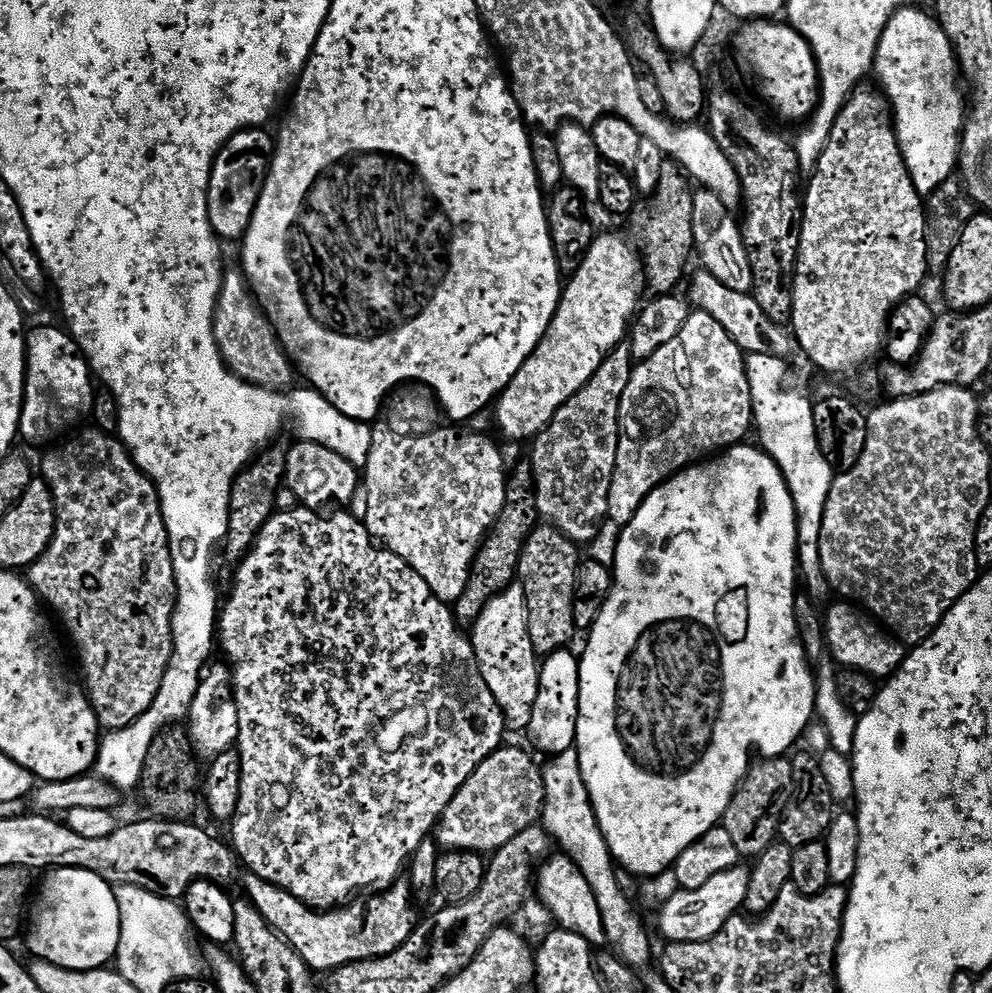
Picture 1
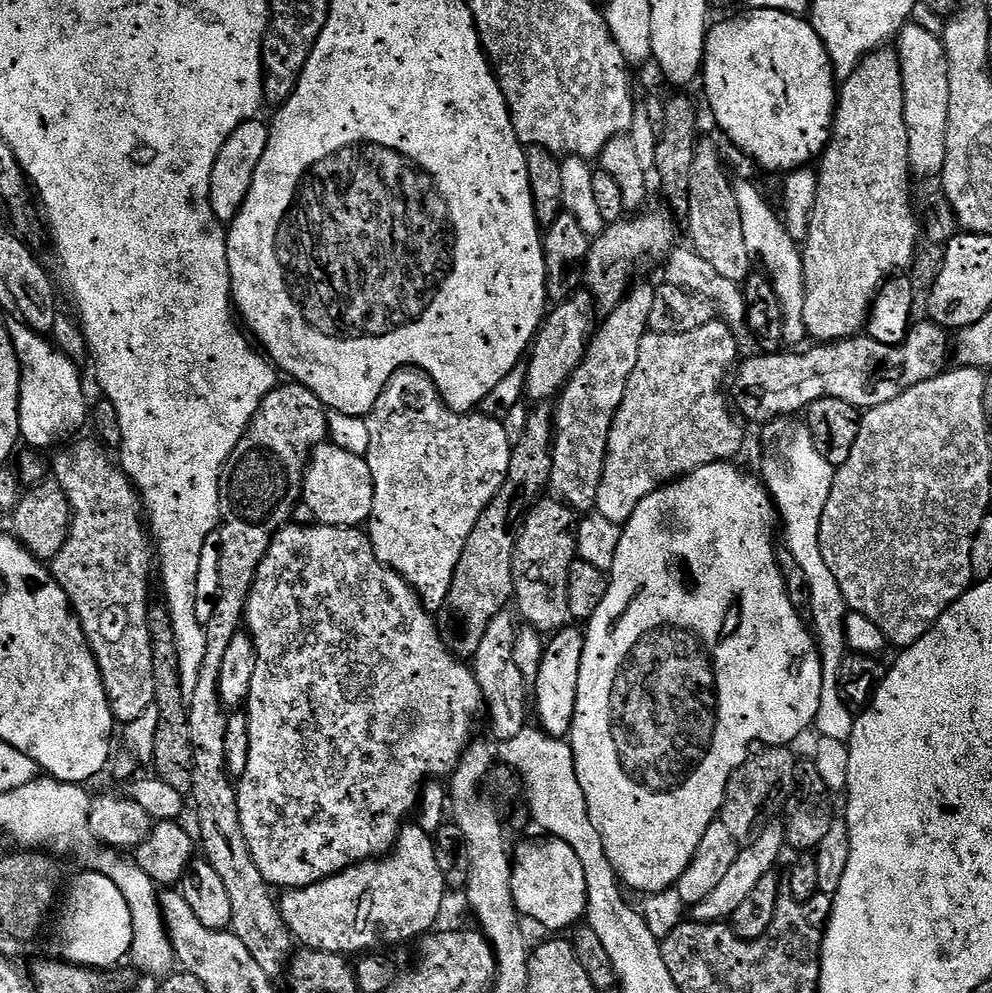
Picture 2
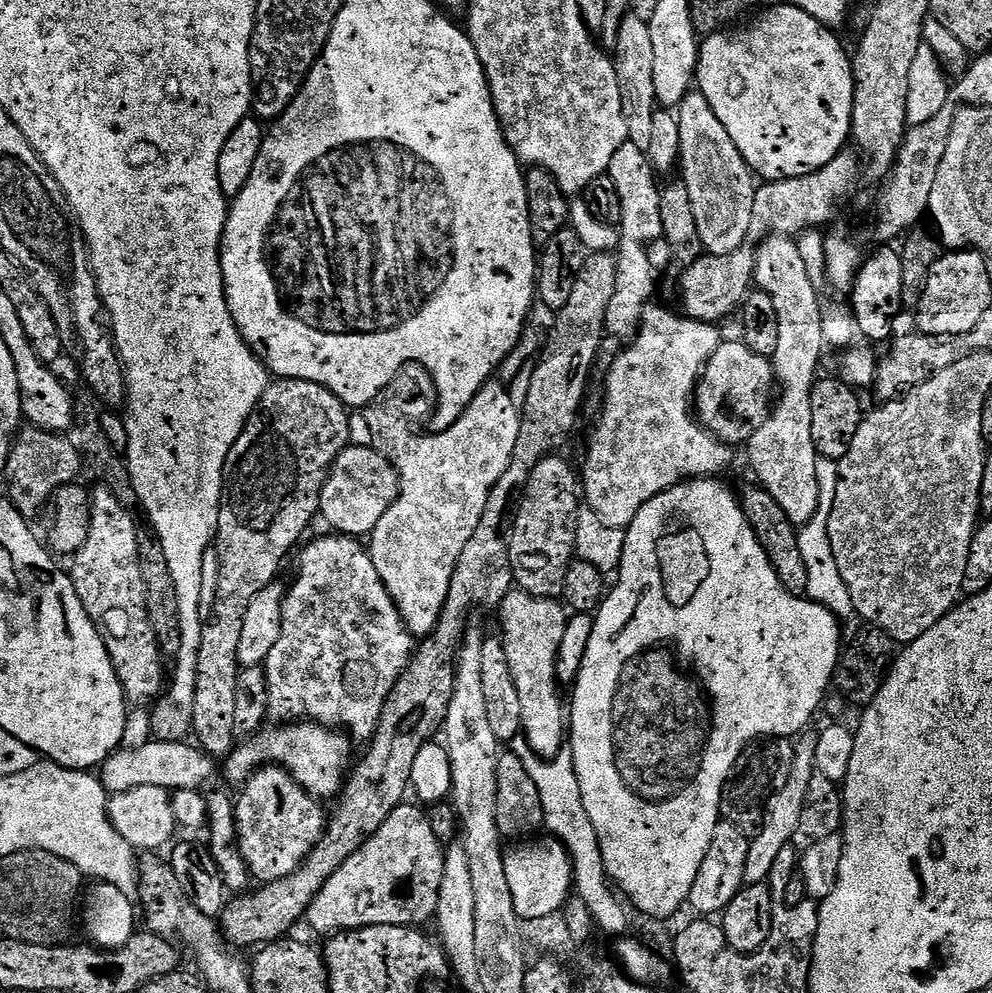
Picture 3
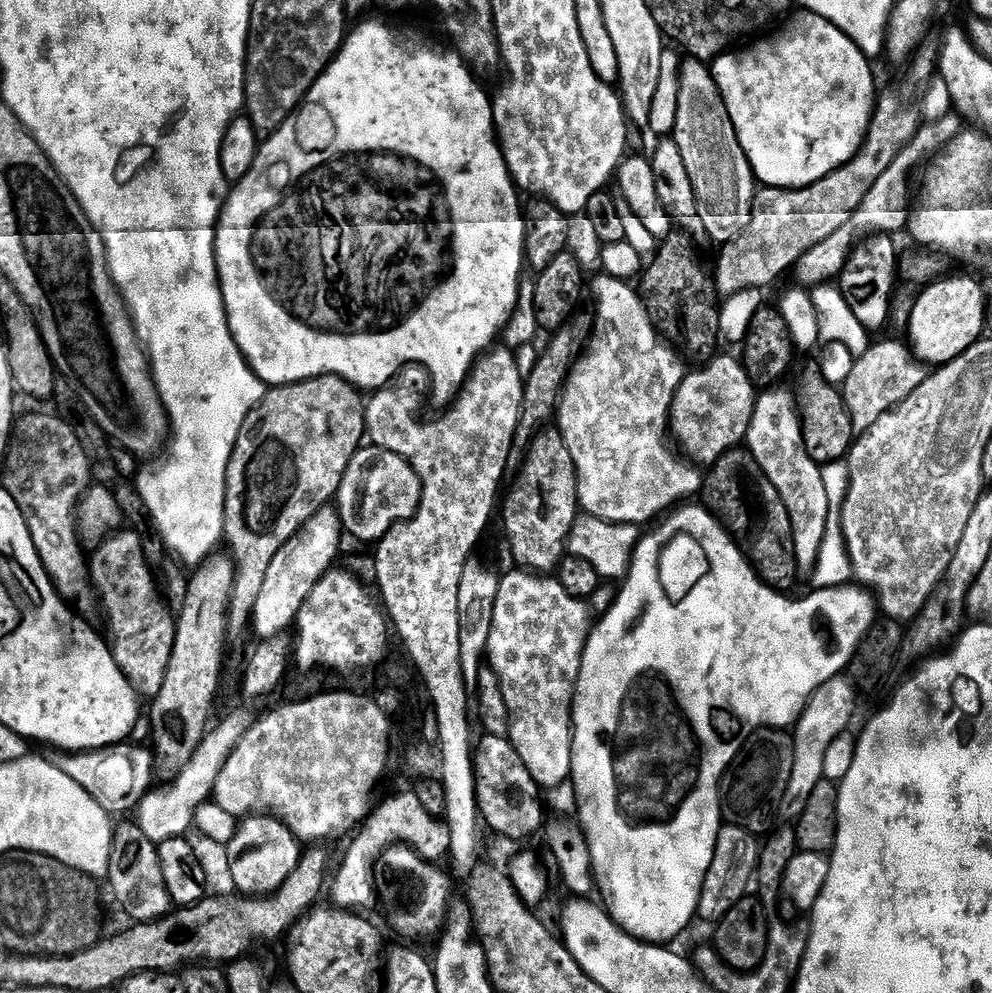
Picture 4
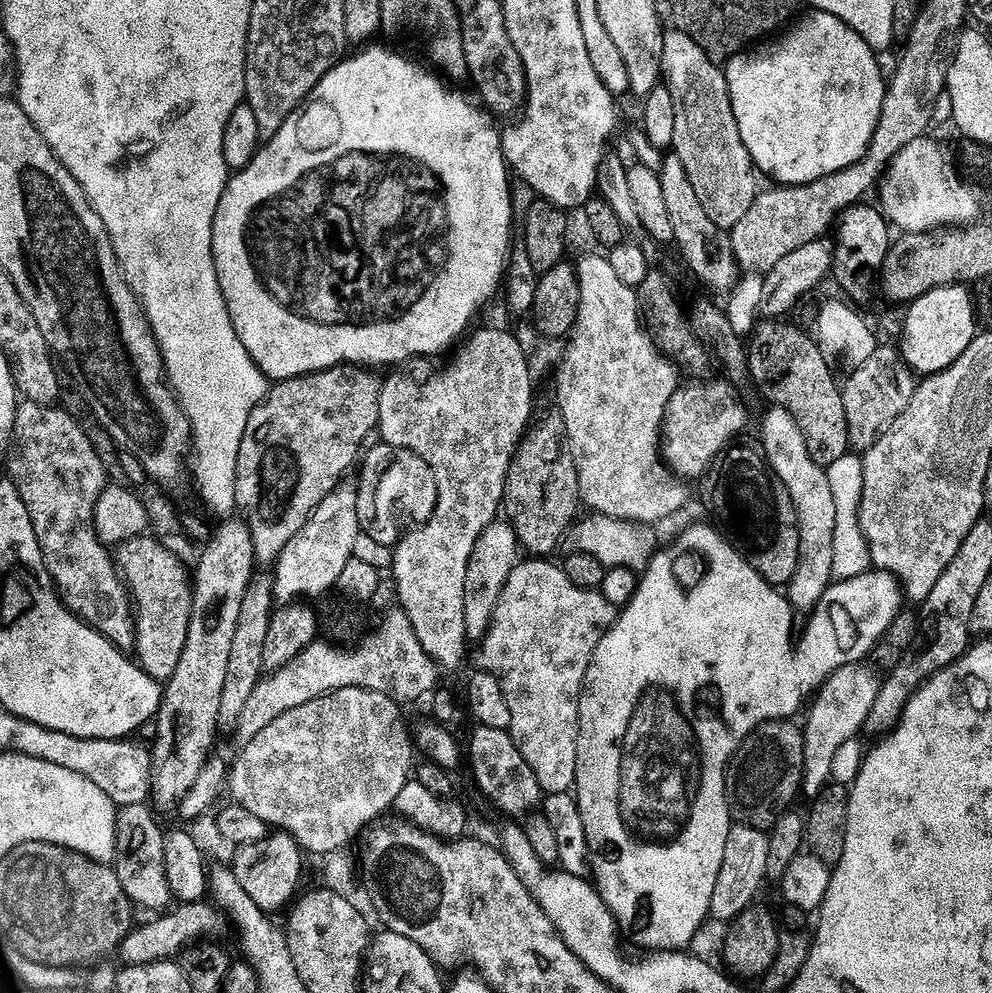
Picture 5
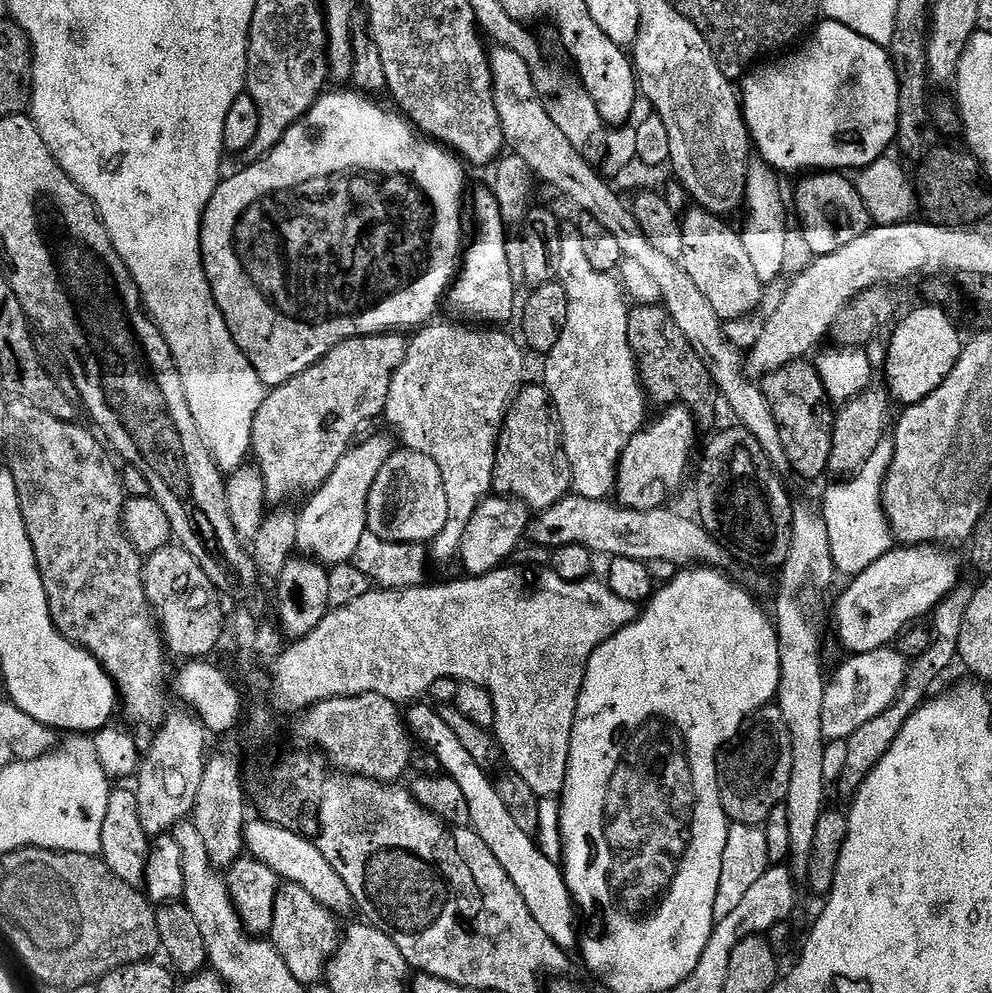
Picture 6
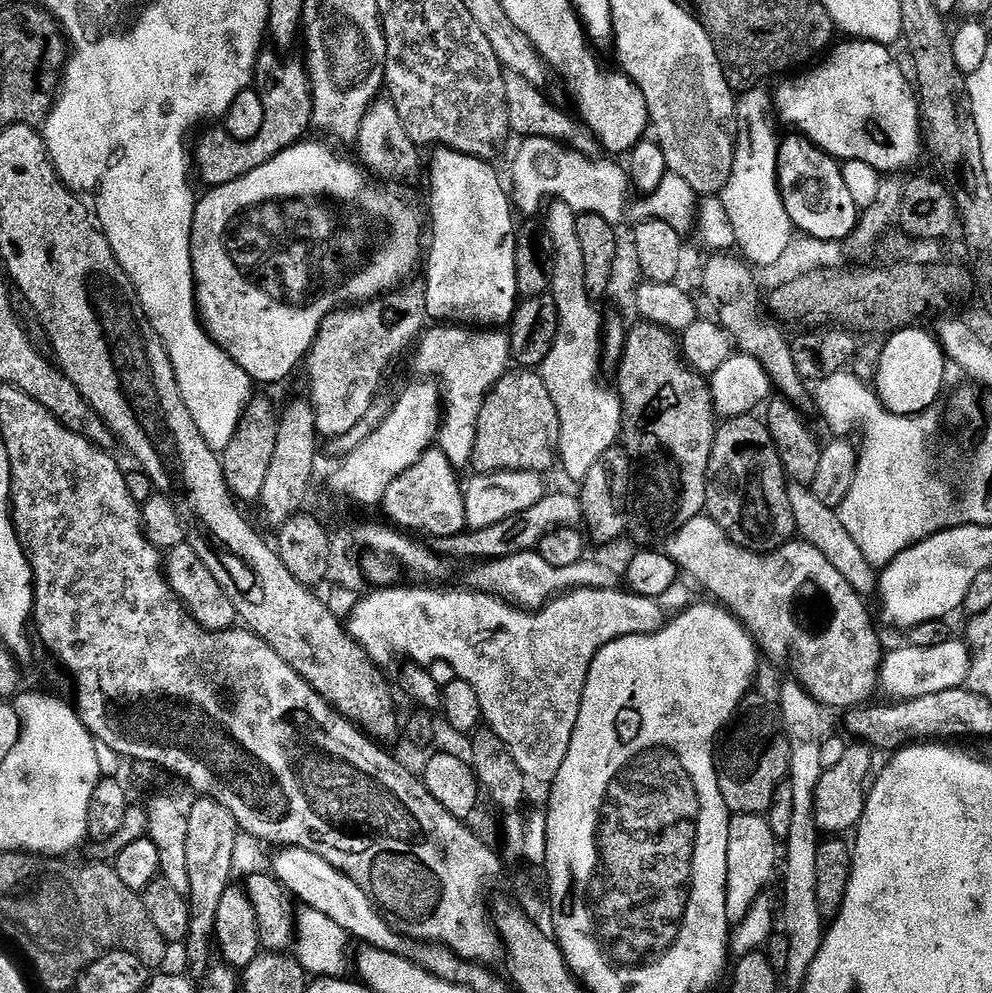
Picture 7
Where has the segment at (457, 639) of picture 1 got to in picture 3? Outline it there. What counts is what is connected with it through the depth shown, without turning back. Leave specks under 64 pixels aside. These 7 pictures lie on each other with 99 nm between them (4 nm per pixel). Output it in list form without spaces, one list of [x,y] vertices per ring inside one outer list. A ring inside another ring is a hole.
[[[339,534],[327,535],[322,537],[321,540],[314,541],[313,544],[305,543],[299,549],[299,552],[301,551],[300,569],[296,572],[296,581],[293,582],[292,588],[290,584],[290,587],[287,589],[284,603],[281,606],[281,637],[278,638],[278,642],[274,645],[274,650],[270,651],[268,659],[262,665],[266,674],[266,682],[268,683],[268,693],[270,694],[268,714],[276,722],[300,722],[305,720],[313,721],[335,730],[347,730],[353,737],[361,736],[364,742],[368,742],[371,741],[372,735],[376,733],[376,723],[382,714],[382,706],[386,702],[390,690],[394,690],[398,678],[412,660],[414,637],[408,631],[408,627],[404,625],[398,606],[390,598],[382,578],[378,578],[378,570],[374,570],[371,551],[365,545],[363,548],[360,545],[363,543],[359,539]],[[279,766],[261,767],[243,785],[244,793],[235,797],[236,823],[239,828],[238,847],[248,863],[248,871],[260,882],[286,878],[300,867],[313,847],[323,836],[326,812],[320,809],[321,801],[311,796],[288,771]],[[284,808],[284,812],[276,812]],[[280,820],[288,824],[288,832],[268,832],[268,824]]]

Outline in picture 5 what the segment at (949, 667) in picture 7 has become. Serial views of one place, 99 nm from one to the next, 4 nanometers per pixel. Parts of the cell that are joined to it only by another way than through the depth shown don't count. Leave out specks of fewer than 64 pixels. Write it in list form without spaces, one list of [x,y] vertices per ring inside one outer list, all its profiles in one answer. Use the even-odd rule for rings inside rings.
[[[848,664],[840,667],[828,677],[817,691],[817,698],[804,726],[804,780],[803,793],[810,798],[820,795],[831,779],[832,760],[836,752],[847,741],[855,739],[858,733],[871,719],[873,706],[880,692],[881,679],[871,667],[860,664]]]

